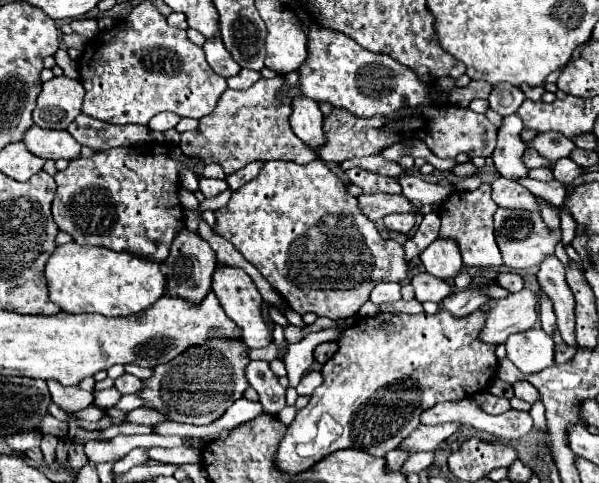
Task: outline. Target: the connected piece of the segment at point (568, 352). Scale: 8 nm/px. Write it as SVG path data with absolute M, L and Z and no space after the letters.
M555 325L555 329L553 329L553 341L555 341L555 363L567 363L569 359L573 359L577 347L569 347L569 345L561 339L561 335L559 335L559 331L557 331L557 325Z

